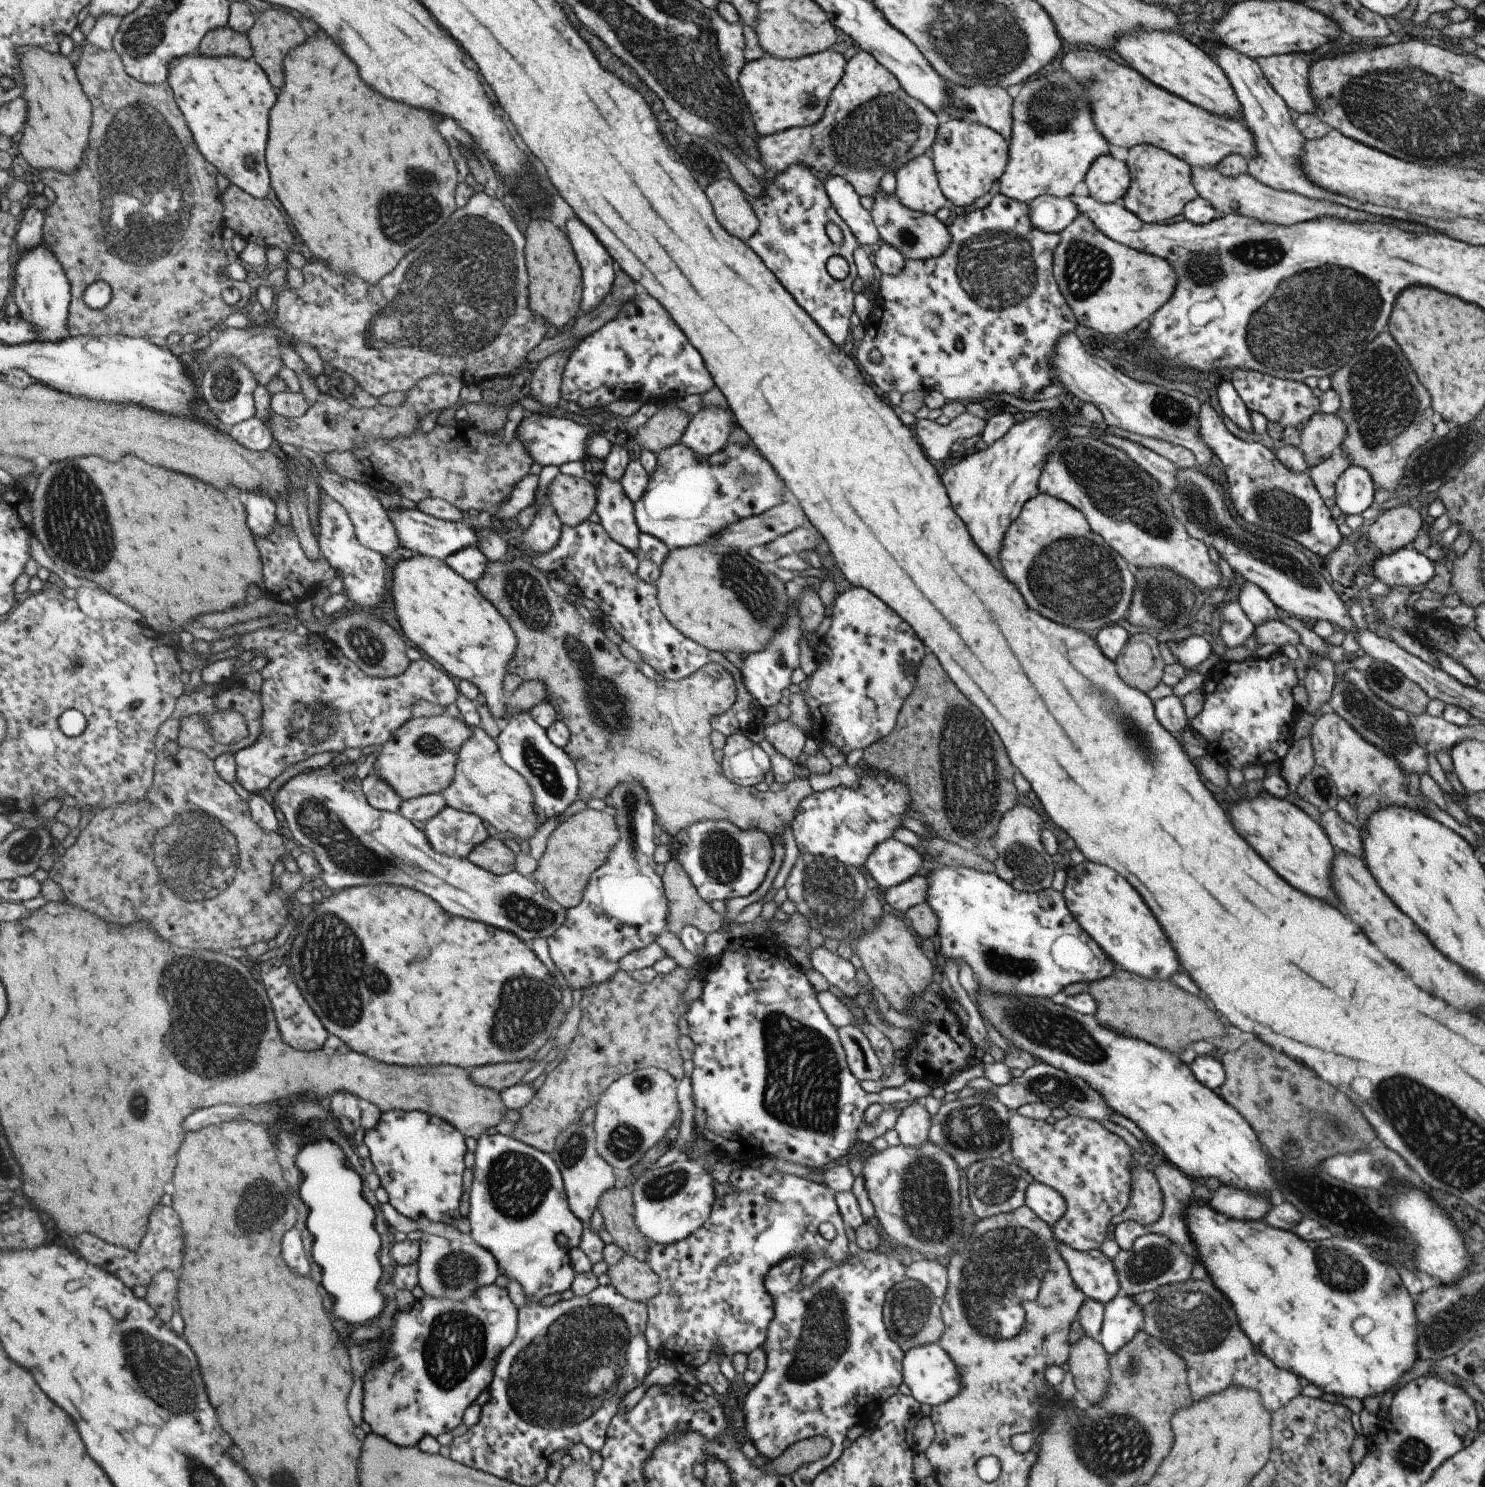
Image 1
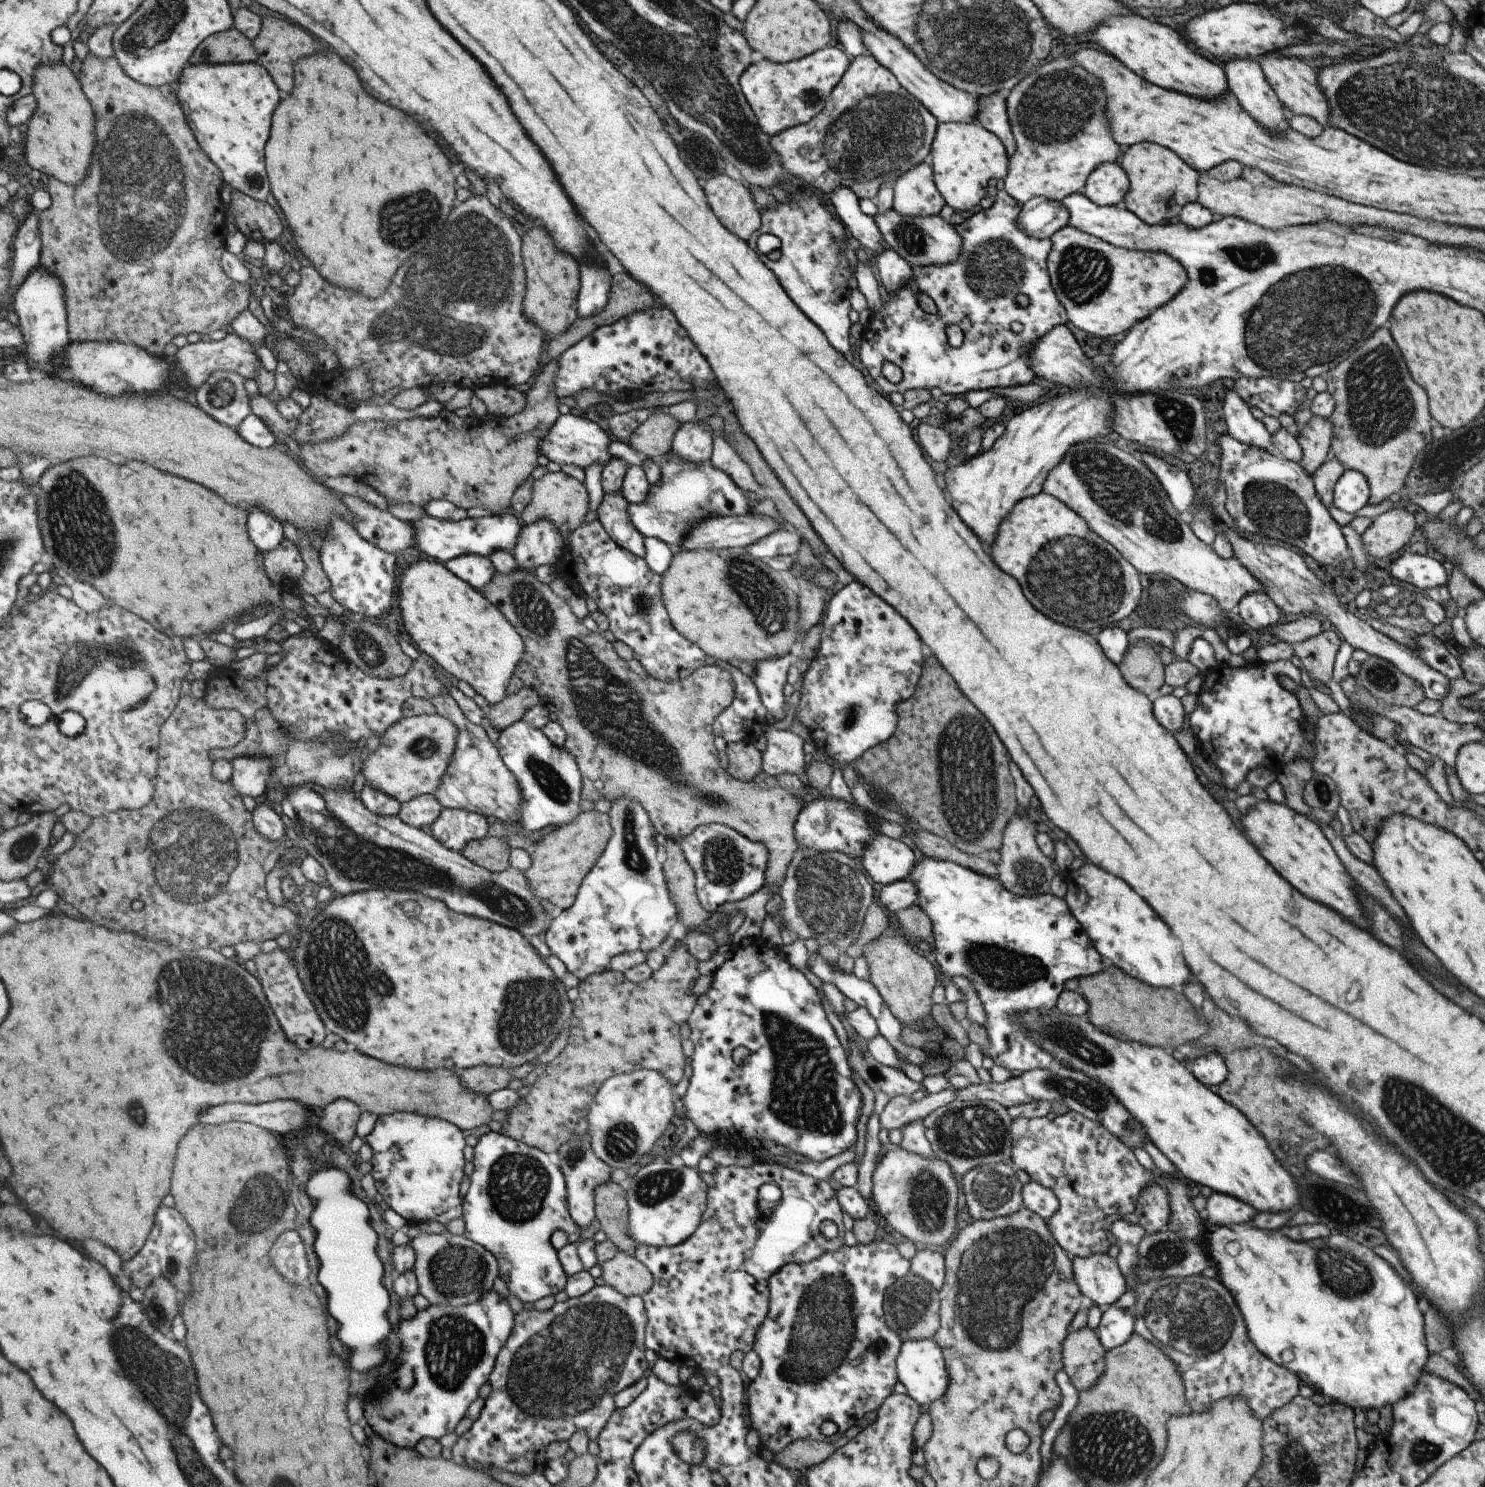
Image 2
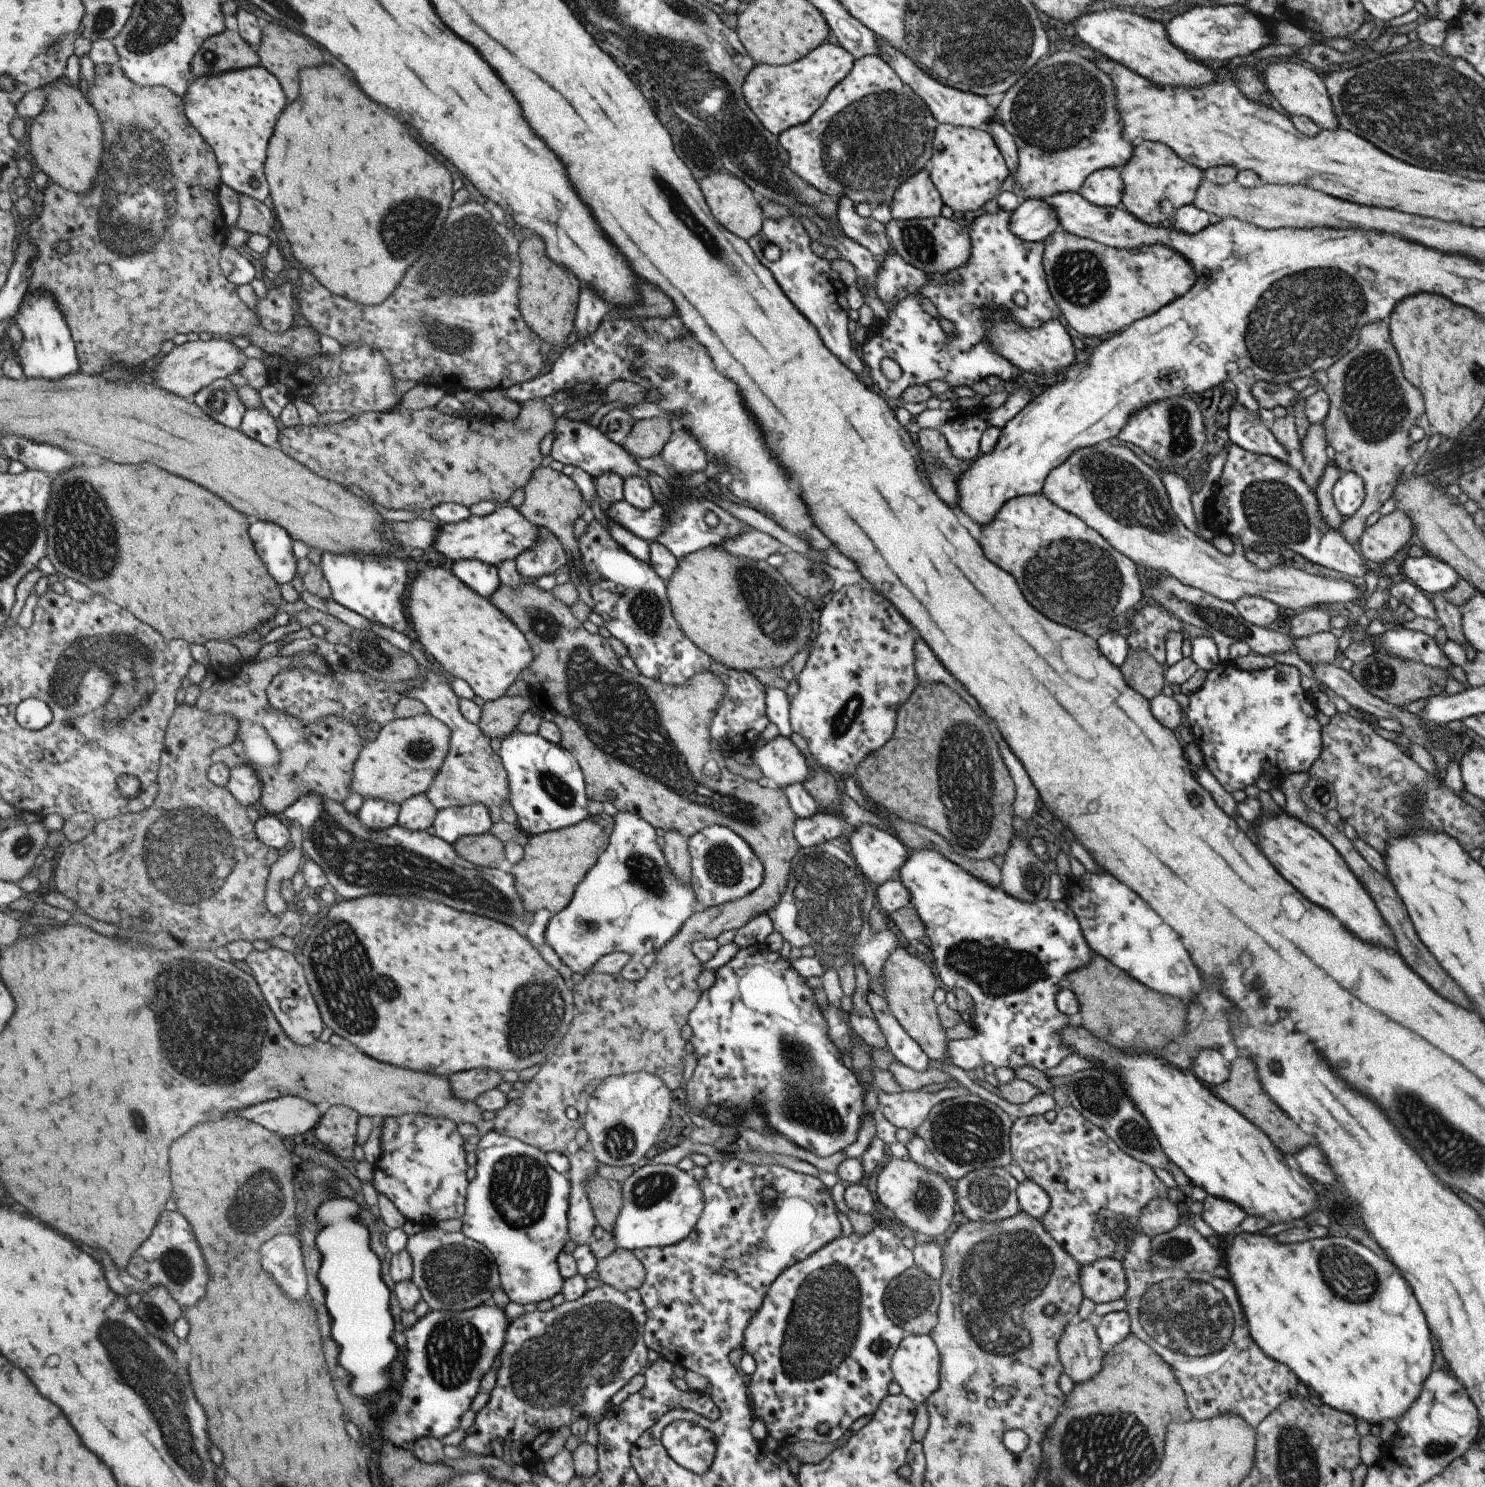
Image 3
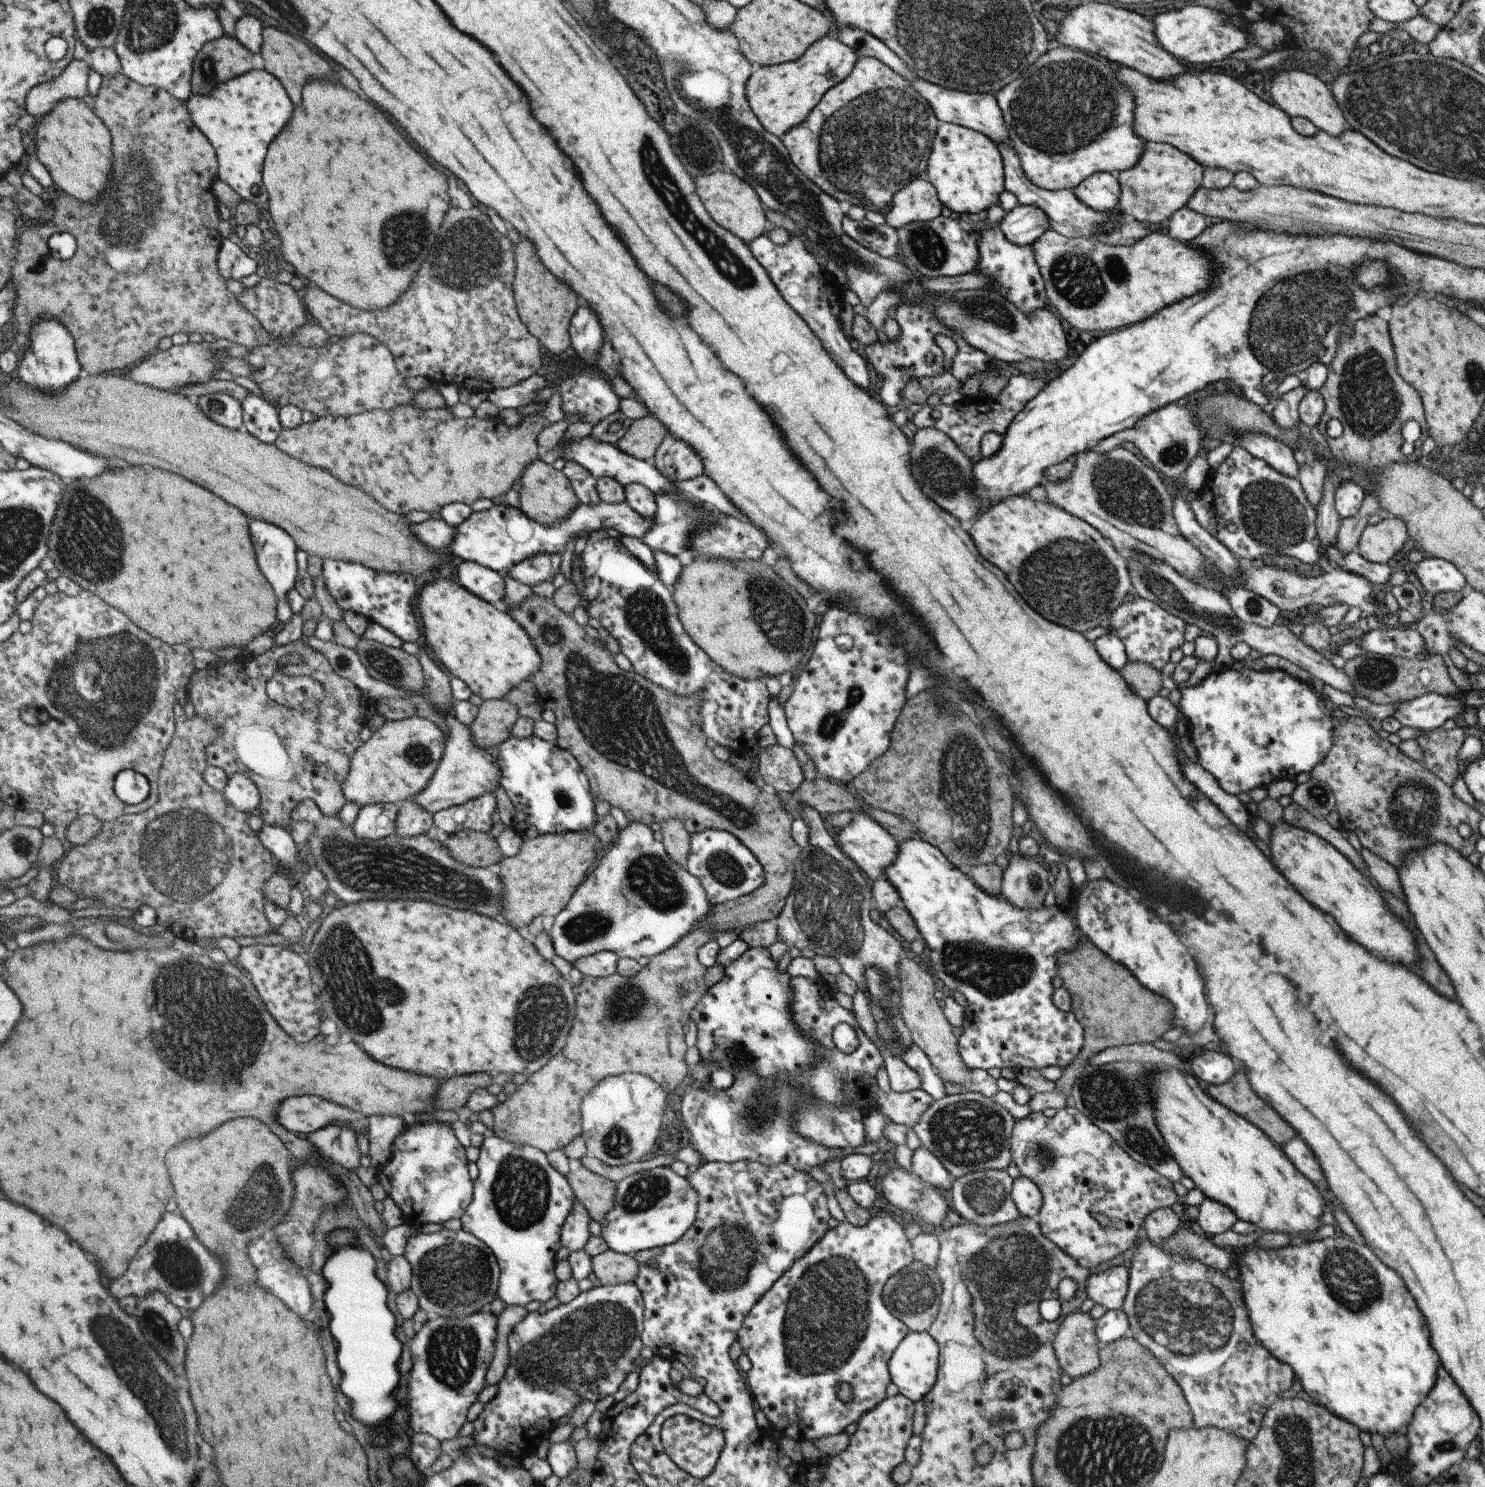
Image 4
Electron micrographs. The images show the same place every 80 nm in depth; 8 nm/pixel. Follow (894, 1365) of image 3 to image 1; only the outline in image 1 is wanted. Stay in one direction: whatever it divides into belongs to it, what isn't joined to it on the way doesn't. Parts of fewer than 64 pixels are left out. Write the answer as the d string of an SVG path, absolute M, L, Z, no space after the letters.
M937 1342L915 1346L903 1354L902 1382L907 1385L910 1395L919 1404L934 1407L957 1396L960 1391L960 1374L955 1363Z

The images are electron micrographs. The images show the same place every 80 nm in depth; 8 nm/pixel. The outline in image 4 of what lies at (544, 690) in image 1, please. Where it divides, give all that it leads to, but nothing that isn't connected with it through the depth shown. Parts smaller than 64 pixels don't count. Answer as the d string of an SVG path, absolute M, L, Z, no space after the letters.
M509 699L486 700L478 712L476 721L470 726L474 739L480 747L500 745L509 740L515 723L521 718L521 708Z

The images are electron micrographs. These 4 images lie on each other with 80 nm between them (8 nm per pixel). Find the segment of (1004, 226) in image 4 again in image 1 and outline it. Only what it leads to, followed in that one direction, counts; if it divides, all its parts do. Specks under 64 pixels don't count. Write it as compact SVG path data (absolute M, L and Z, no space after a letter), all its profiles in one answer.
M1039 195L1028 207L1030 223L1046 233L1059 233L1078 215L1068 196Z

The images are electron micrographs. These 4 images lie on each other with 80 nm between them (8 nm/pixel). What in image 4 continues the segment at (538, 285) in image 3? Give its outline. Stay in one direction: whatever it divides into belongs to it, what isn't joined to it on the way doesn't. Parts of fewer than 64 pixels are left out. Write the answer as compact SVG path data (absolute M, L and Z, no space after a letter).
M525 238L517 246L517 260L519 260L519 264L514 282L514 291L518 311L530 331L539 336L542 345L554 356L561 354L569 346L570 336L567 336L567 326L570 326L569 320L575 314L577 296L565 282L557 280L555 274L539 260L535 244L531 240Z

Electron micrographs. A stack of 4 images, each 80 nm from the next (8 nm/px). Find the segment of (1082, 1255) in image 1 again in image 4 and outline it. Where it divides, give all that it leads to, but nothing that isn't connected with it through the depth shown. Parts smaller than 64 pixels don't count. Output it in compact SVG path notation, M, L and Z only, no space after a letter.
M1111 1266L1102 1272L1089 1273L1084 1291L1094 1303L1108 1309L1121 1309L1128 1285L1128 1270Z

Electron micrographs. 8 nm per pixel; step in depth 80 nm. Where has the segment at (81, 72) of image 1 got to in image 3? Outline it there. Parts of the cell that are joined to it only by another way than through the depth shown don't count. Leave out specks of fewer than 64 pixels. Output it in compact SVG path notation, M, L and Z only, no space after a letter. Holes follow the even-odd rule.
M99 65L96 66L96 75L94 83L88 85L86 96L94 107L98 110L102 125L105 130L105 152L102 153L102 166L98 170L98 178L94 182L94 187L90 191L78 193L71 189L66 189L63 185L52 181L45 189L44 204L38 213L37 219L30 224L29 230L35 244L38 244L39 254L32 260L33 276L30 280L30 290L41 291L42 293L51 293L59 303L63 314L67 319L67 326L71 330L71 336L75 340L75 350L81 361L80 371L88 375L103 375L113 365L123 365L124 367L137 367L143 365L147 360L155 358L163 350L163 342L165 340L173 340L177 334L221 334L221 336L248 336L251 344L259 347L264 353L279 356L287 362L296 363L296 367L300 366L308 358L317 357L321 348L319 348L319 340L316 333L319 334L311 326L293 328L291 334L281 335L279 333L271 333L261 322L259 317L239 296L237 285L232 283L223 274L220 267L220 258L222 250L226 245L227 226L225 218L223 218L223 208L219 202L219 188L222 182L222 168L219 166L214 148L206 141L194 124L191 124L186 113L186 105L182 97L176 95L167 86L164 87L144 87L137 84L134 80L123 72L123 69L117 65ZM59 242L67 242L70 249L67 254L59 254L59 250L55 252L55 246L59 248Z

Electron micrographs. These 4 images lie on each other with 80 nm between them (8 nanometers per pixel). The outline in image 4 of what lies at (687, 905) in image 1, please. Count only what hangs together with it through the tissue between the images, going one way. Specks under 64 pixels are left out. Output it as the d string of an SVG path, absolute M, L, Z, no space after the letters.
M667 819L665 823L659 825L661 842L667 856L684 868L688 848L690 847L690 835L683 828L683 825L675 819Z

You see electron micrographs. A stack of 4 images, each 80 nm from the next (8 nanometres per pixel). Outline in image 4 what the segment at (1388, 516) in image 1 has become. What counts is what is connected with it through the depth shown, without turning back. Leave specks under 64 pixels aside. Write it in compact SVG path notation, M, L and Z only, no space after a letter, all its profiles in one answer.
M1396 516L1367 525L1358 540L1357 552L1375 564L1385 564L1408 539L1406 524Z

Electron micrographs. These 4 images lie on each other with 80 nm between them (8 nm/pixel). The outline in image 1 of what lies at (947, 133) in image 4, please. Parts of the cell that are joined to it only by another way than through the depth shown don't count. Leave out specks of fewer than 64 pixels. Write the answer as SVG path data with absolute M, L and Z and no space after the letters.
M940 119L929 148L939 188L955 206L969 206L975 198L994 191L1008 159L1008 142L992 128L963 119Z

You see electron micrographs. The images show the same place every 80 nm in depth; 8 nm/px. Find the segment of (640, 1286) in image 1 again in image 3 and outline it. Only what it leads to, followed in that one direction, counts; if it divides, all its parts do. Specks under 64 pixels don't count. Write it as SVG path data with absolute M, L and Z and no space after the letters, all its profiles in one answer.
M616 1248L605 1258L596 1260L598 1277L603 1285L623 1291L637 1290L644 1280L644 1270L632 1251Z

